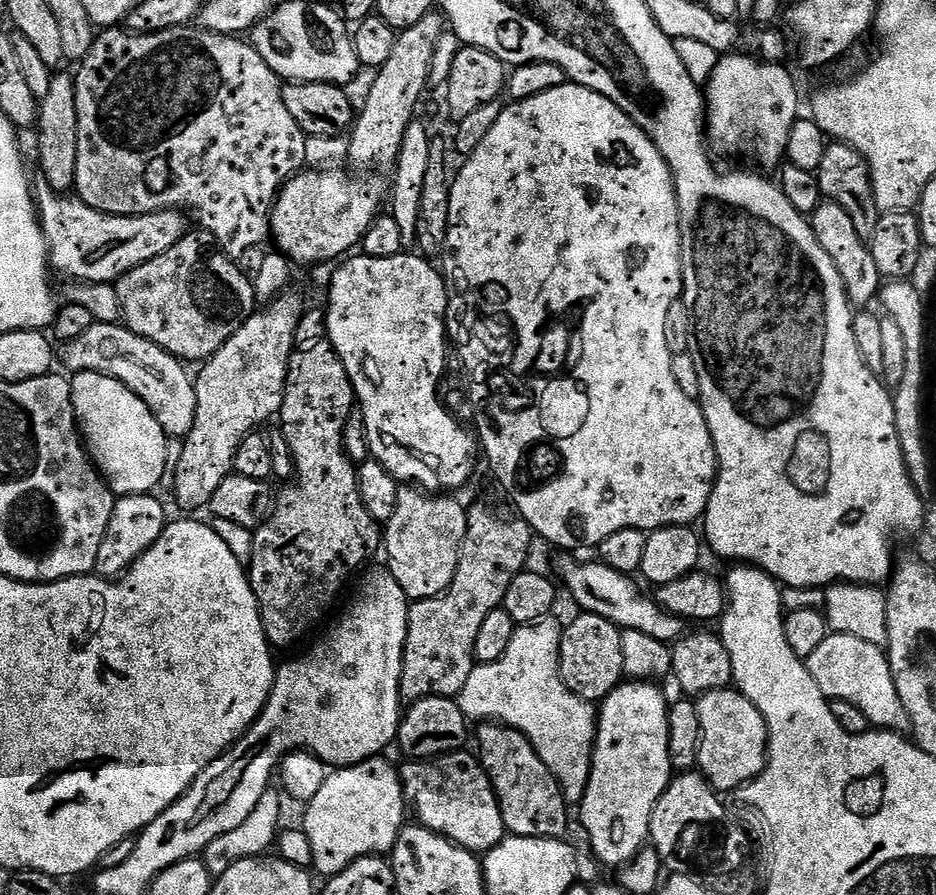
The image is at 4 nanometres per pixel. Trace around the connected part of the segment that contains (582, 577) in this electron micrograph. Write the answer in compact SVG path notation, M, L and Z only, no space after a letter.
M560 554L556 560L556 572L559 583L572 595L572 600L577 604L580 612L598 614L606 618L617 628L623 630L642 630L642 634L650 634L650 638L658 638L665 642L675 642L682 635L682 621L680 617L670 614L661 608L651 595L648 596L635 584L632 576L622 574L610 566L593 562L593 564L579 564L575 555Z

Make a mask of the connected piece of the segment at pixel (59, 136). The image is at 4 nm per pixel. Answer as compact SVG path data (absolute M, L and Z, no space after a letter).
M64 70L53 75L46 90L46 98L38 101L36 109L36 156L40 159L43 183L49 184L55 192L68 194L75 189L78 174L78 98L76 81Z

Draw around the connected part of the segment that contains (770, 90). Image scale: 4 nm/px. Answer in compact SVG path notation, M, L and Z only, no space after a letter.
M721 55L718 66L706 85L706 143L717 157L749 156L764 168L779 169L788 155L790 130L801 115L800 92L783 63L769 64L767 60L761 60L755 55L736 55Z

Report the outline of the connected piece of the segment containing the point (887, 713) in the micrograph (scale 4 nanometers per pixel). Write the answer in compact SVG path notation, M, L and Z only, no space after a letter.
M832 632L826 642L808 656L806 663L814 682L818 682L818 690L822 690L829 701L854 702L854 706L866 714L873 729L901 734L911 729L912 723L902 706L902 698L898 698L887 651L881 645L862 642L862 638L850 634Z

